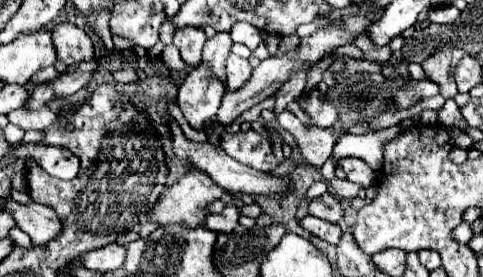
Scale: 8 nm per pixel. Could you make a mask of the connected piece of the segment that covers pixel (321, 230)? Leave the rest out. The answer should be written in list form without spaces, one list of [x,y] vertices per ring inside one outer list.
[[[304,216],[300,220],[300,224],[314,236],[330,242],[330,244],[338,244],[340,240],[340,226],[338,224],[332,224],[332,222],[326,222],[326,220],[320,220],[320,218],[314,218],[314,216]]]

